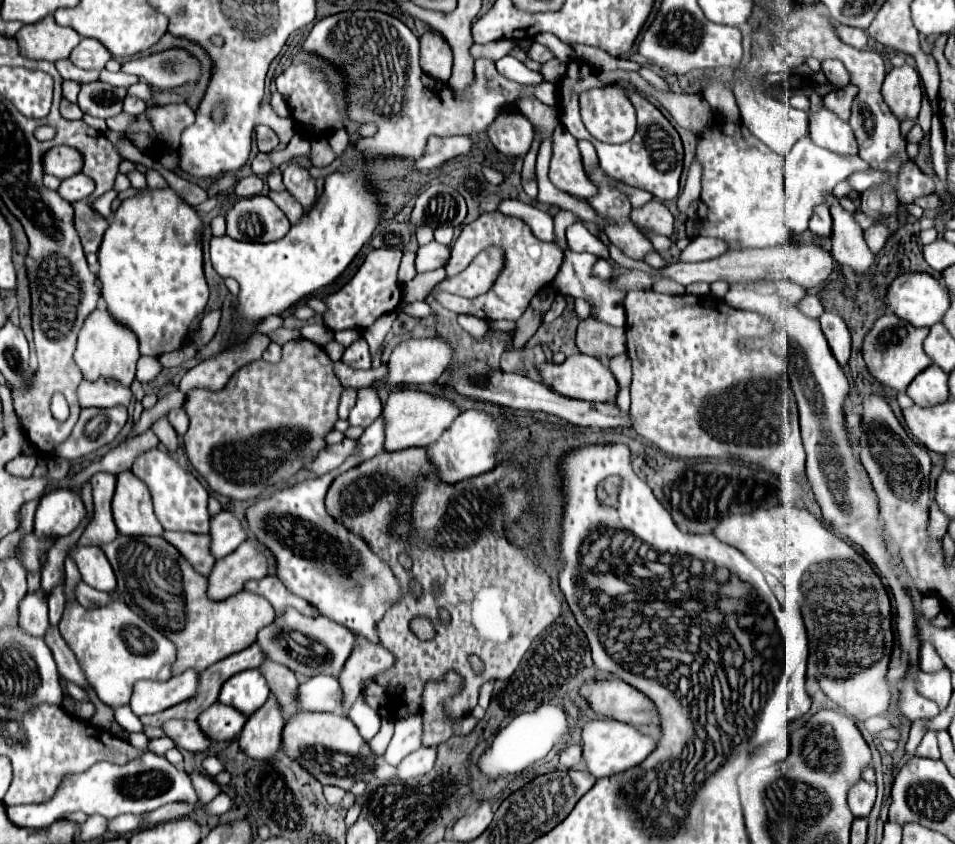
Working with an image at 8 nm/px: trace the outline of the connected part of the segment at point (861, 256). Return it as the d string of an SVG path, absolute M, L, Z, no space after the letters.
M829 196L829 208L833 216L833 248L831 254L841 266L849 266L857 276L863 276L869 272L875 256L867 248L863 240L863 230L855 222L853 214L845 212L839 206L839 200L835 196Z

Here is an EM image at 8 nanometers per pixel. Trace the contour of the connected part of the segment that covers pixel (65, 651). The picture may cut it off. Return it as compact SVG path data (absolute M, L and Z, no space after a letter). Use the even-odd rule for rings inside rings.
M53 626L49 628L49 632L45 634L45 642L47 642L47 646L51 648L51 652L53 652L53 656L55 656L59 674L61 674L65 680L69 680L69 682L73 682L73 684L89 690L91 686L89 686L89 682L87 682L81 666L77 664L75 654L73 654L71 648L65 644L65 640L61 638L61 634L59 634L57 628L53 628Z

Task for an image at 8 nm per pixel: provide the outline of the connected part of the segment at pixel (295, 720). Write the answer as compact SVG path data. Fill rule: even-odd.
M299 712L291 716L283 728L283 744L287 754L297 760L305 770L309 770L319 782L351 790L351 786L361 780L359 776L371 774L377 764L377 756L371 752L369 744L361 738L357 726L339 714L329 712ZM345 754L351 758L341 758Z

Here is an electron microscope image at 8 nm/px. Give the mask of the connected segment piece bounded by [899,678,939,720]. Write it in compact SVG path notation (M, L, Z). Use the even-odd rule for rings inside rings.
M911 678L905 680L901 698L899 698L899 708L909 720L929 720L939 714L939 706L933 700L927 700L915 692L915 682Z

